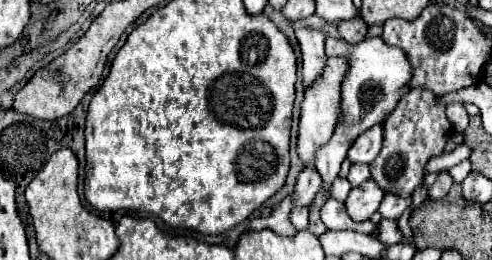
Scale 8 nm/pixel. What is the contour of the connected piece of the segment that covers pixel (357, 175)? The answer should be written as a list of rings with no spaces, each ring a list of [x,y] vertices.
[[[354,163],[354,165],[350,167],[348,181],[358,181],[358,185],[360,185],[360,183],[364,183],[364,179],[370,179],[368,165],[364,165],[364,163]]]

